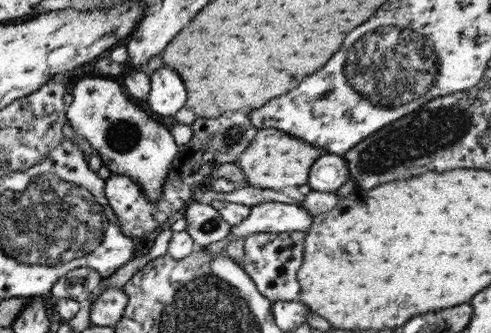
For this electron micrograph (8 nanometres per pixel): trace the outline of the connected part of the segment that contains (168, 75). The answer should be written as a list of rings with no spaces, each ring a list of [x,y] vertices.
[[[161,65],[150,75],[150,79],[150,91],[143,105],[152,115],[161,121],[185,107],[186,87],[174,69]]]

